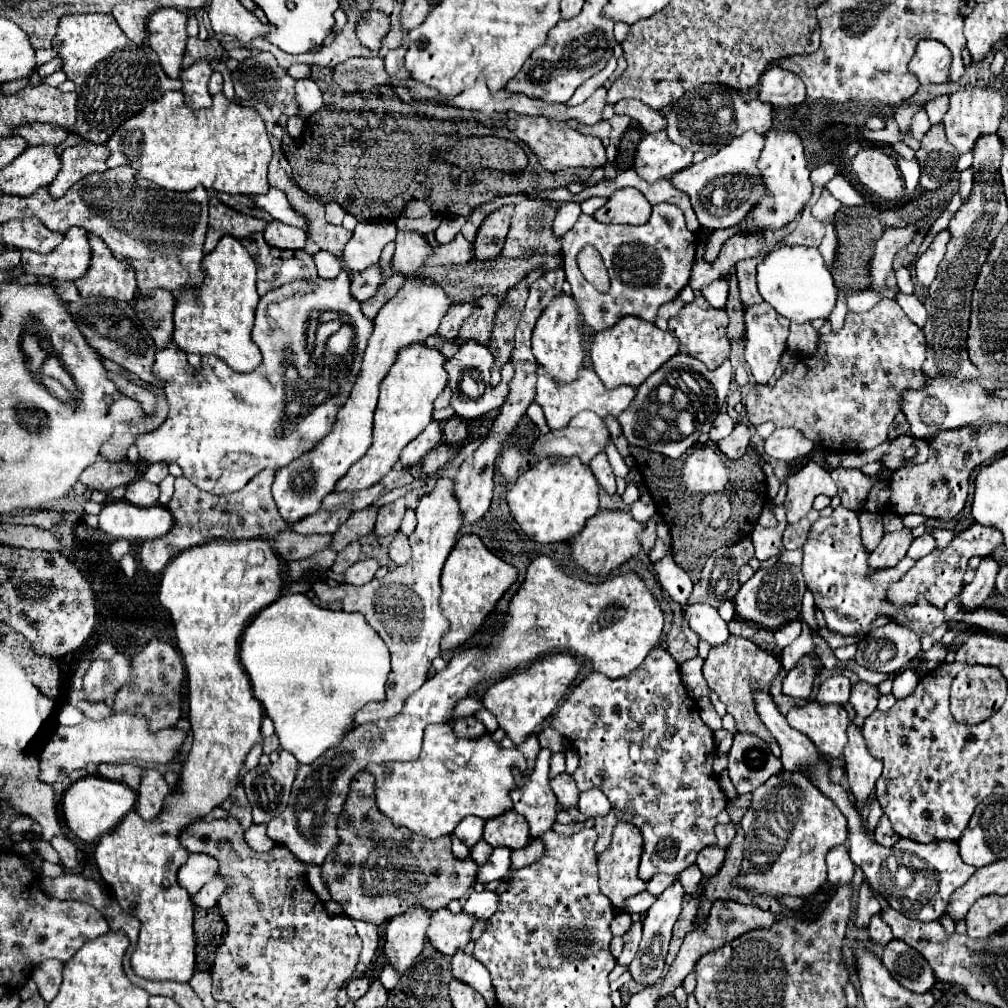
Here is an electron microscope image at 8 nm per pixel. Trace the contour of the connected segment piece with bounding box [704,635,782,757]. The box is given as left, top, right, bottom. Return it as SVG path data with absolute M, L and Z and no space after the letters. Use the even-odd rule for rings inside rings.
M730 635L724 647L712 647L708 657L704 659L704 679L708 681L708 687L718 693L728 713L736 719L738 731L754 733L760 739L764 739L776 757L780 757L780 745L776 743L776 739L772 739L772 735L768 735L768 729L760 723L760 717L756 715L756 701L752 699L752 679L760 679L760 687L764 687L764 691L770 693L772 679L776 679L780 671L782 671L782 663L776 655L760 649L756 643L740 635Z

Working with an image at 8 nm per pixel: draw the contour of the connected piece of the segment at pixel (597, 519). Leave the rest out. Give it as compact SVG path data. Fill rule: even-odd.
M600 509L592 519L588 519L586 527L582 529L582 533L570 541L572 559L576 561L576 565L584 567L590 573L608 575L612 569L616 569L618 565L626 563L628 559L632 559L634 555L640 553L642 545L640 545L638 535L644 533L644 531L646 531L644 523L636 521L632 517L632 513Z

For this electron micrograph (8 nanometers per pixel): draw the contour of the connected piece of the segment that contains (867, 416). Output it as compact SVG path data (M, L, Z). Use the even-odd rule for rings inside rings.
M882 297L870 311L848 313L840 331L820 335L818 349L812 355L802 355L792 371L784 371L774 387L754 385L744 401L750 425L772 421L776 427L794 427L810 441L822 443L828 449L874 449L888 439L888 427L900 413L900 395L908 389L916 391L924 385L922 363L926 359L926 339L900 309L896 299Z

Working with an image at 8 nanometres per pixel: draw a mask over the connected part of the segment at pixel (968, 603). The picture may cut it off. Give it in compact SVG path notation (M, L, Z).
M988 555L980 561L980 567L976 569L976 577L970 585L964 587L962 591L962 599L960 599L960 607L964 609L976 609L982 607L984 601L990 597L990 593L994 591L994 579L996 573L1000 569L1000 563Z

